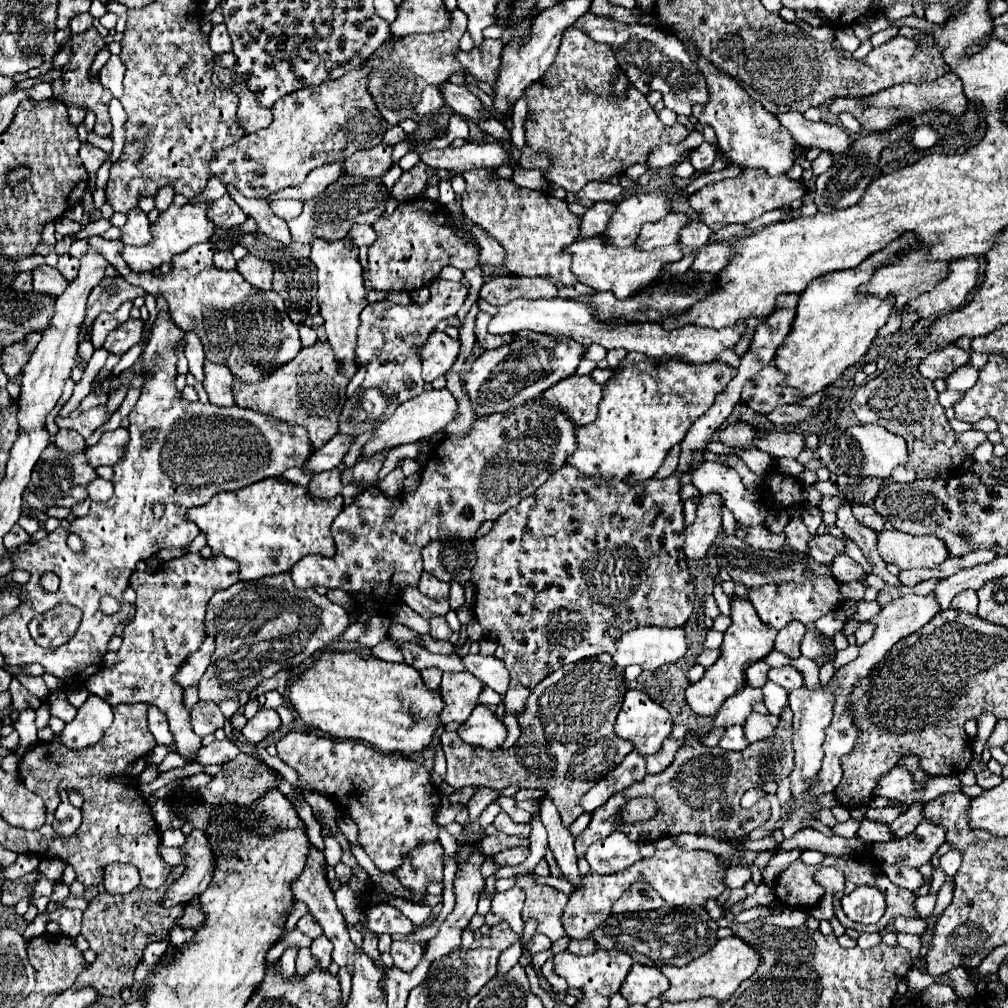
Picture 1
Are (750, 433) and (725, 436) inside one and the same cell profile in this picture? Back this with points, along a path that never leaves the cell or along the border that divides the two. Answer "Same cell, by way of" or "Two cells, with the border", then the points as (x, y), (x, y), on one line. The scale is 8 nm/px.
Same cell, by way of (738, 436)

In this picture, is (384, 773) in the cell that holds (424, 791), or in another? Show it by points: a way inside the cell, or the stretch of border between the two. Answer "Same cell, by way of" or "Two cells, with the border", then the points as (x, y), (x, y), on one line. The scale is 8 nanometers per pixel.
Same cell, by way of (407, 783)

